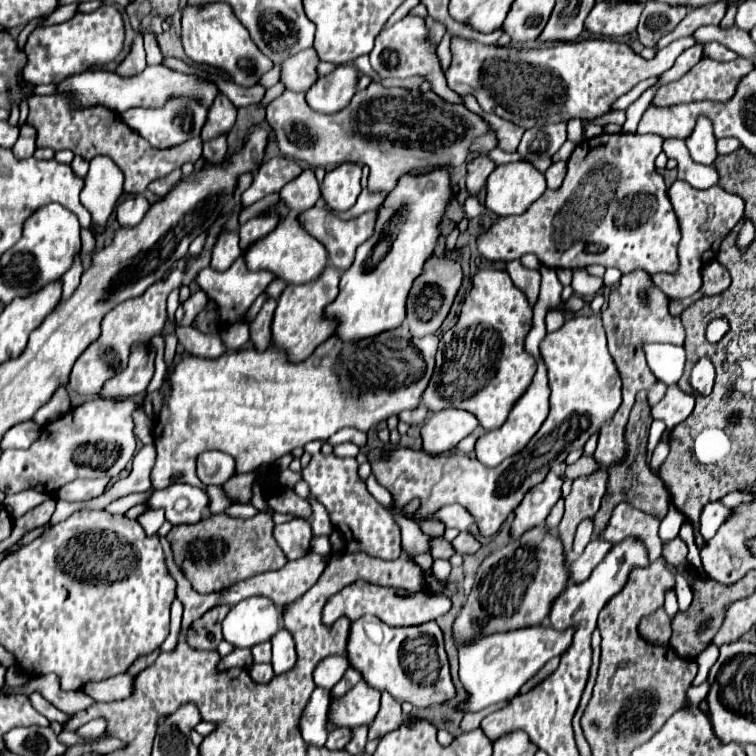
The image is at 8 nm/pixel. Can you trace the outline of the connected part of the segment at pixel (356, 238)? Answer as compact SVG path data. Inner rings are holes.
M314 205L312 209L308 209L308 211L304 211L304 213L300 215L302 227L326 247L326 251L330 253L330 263L332 263L334 267L342 269L342 271L346 271L346 267L350 267L350 263L354 261L354 251L356 251L356 247L362 245L362 243L374 233L374 221L376 221L374 211L366 211L366 213L362 213L360 217L356 217L356 219L342 221L342 219L334 217L332 211L330 211L326 205Z

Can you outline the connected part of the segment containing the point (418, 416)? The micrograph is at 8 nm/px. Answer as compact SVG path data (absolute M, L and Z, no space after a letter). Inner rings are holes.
M418 405L414 411L402 411L400 421L422 421L428 415L428 409L424 405Z

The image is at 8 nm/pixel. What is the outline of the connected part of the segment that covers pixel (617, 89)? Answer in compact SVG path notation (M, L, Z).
M454 37L450 41L452 61L444 75L452 91L456 91L458 95L474 95L478 105L484 109L484 113L496 113L498 117L506 121L512 121L524 129L530 129L530 127L544 127L546 123L568 121L572 117L594 119L594 117L604 115L620 95L630 91L642 79L656 77L668 71L674 65L676 57L696 43L698 41L694 37L682 37L670 43L668 47L658 49L656 57L646 61L638 53L634 53L626 43L612 41L612 39L582 39L582 41L572 41L572 43L560 43L554 47L524 49L524 47L512 47L512 45L510 47L482 45L478 41Z

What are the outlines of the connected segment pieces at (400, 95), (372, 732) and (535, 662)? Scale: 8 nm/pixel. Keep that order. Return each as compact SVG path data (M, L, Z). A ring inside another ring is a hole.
M376 81L368 89L358 91L348 107L332 115L312 111L302 91L284 91L266 107L266 121L274 129L278 147L286 157L304 161L310 167L334 167L346 161L368 165L370 193L392 191L398 177L406 173L432 171L440 165L462 165L468 157L470 139L490 131L488 123L464 105L450 105L432 91L386 89Z
M382 691L380 711L368 729L368 739L376 739L376 737L386 735L388 731L398 729L402 725L402 721L404 721L404 717L400 711L400 703L394 697L390 697L386 691Z
M550 623L520 627L506 633L492 633L474 641L460 643L460 681L470 693L470 703L464 703L464 711L474 713L488 705L500 703L518 695L520 687L534 677L552 657L560 657L572 643L574 627L556 631Z

